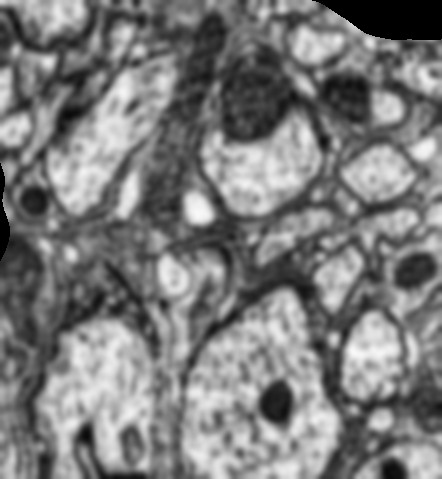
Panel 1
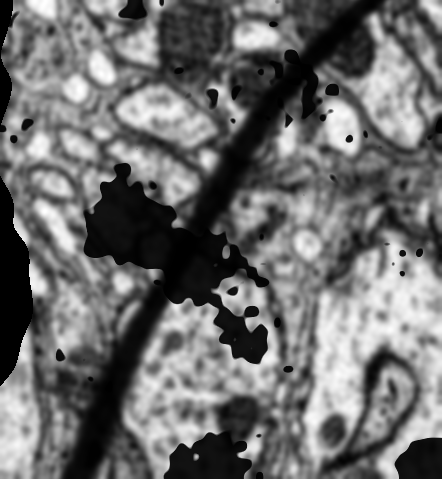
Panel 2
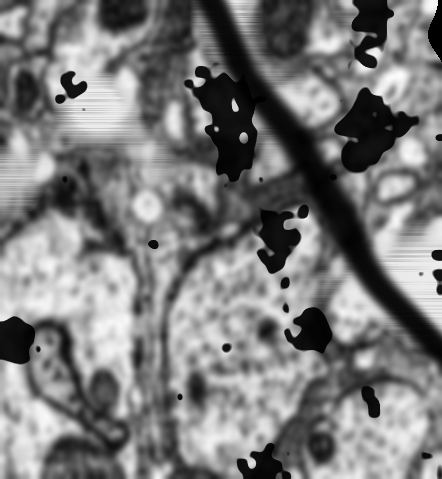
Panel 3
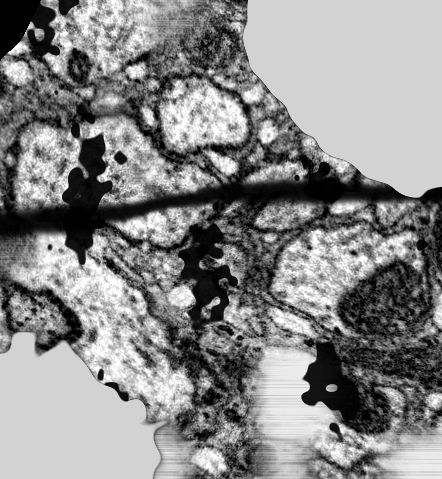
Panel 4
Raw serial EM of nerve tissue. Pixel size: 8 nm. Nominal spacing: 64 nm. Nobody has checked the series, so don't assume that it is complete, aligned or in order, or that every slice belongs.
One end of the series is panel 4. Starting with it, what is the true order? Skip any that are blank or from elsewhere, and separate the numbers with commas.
4, 2, 3, 1

